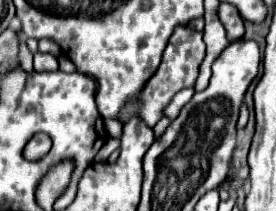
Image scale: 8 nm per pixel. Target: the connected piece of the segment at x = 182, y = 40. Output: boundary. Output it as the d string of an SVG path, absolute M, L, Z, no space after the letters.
M176 26L174 34L168 40L168 46L164 50L164 56L162 56L162 62L160 62L158 70L144 84L140 94L134 96L132 100L128 100L128 104L120 110L120 120L124 122L130 116L140 116L152 128L162 118L162 112L168 106L168 102L172 100L172 96L176 92L180 92L182 88L192 88L194 86L194 82L198 78L198 68L204 60L204 50L206 50L206 44L202 40L202 32L198 32L194 28L188 28L188 26Z

